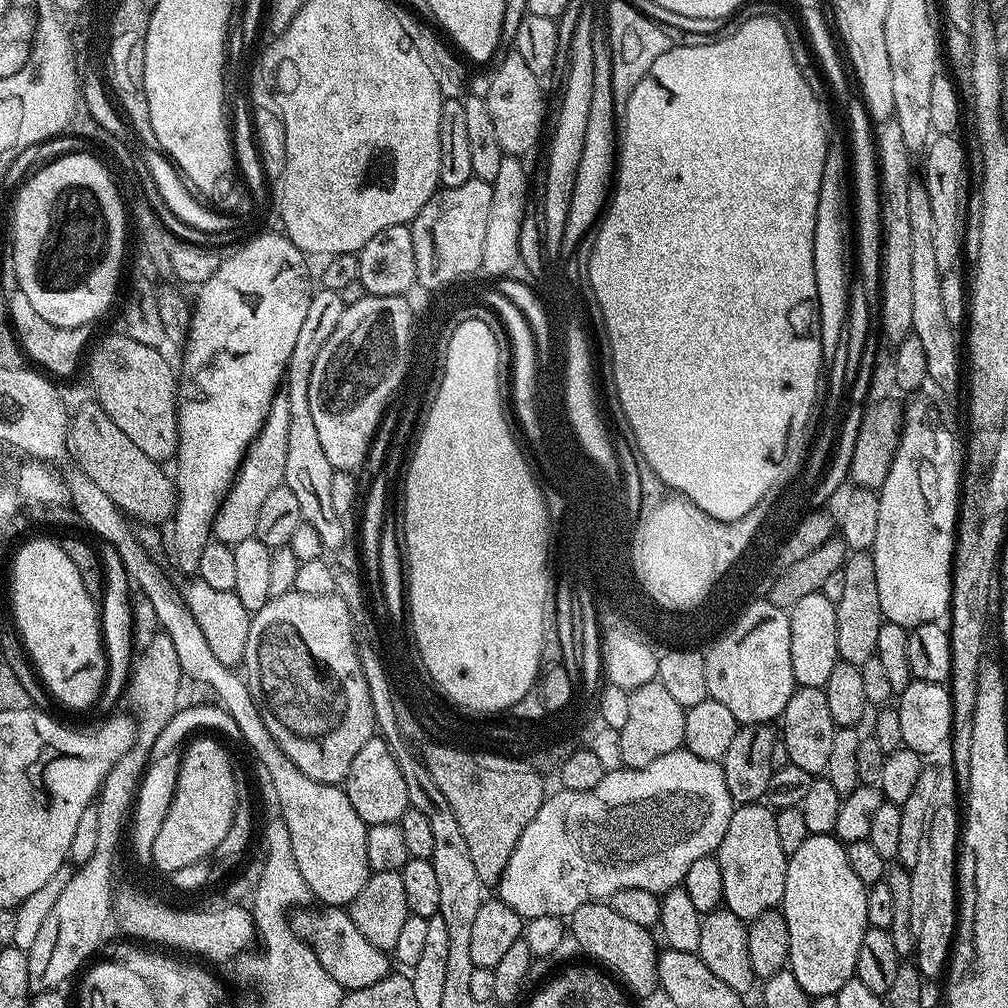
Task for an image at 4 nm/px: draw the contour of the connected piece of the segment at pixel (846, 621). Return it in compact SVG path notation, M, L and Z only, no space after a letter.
M852 552L841 569L843 574L842 596L836 605L837 639L840 660L860 667L875 657L878 630L883 621L881 603L878 600L877 567L871 553Z

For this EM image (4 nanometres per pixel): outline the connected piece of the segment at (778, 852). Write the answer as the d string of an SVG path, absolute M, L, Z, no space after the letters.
M767 803L742 804L733 807L730 826L726 826L726 838L722 838L714 855L722 870L723 907L729 908L731 912L738 914L738 918L742 918L746 922L751 922L754 918L781 907L786 890L789 856L782 850L782 842L778 839L776 812Z

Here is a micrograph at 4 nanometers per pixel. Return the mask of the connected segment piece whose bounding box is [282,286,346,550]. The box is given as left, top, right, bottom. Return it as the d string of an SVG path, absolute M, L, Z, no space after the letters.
M322 286L312 292L310 306L306 306L306 318L298 329L298 339L294 342L294 351L290 353L288 367L282 381L282 394L286 398L286 406L290 408L290 432L286 434L286 470L284 485L298 498L298 510L304 515L303 523L314 526L318 538L325 549L344 548L346 541L341 537L338 518L330 506L330 478L333 468L326 462L326 454L322 451L322 442L318 442L318 429L314 427L314 417L310 414L310 370L314 370L314 362L322 346L334 334L338 322L342 322L345 306L340 293L326 290Z

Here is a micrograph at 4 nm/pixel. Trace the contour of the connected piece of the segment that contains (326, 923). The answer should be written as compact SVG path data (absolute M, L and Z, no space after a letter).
M324 906L319 910L321 912L293 911L290 923L293 932L312 947L314 954L318 954L318 962L322 962L326 974L330 974L330 978L334 978L340 988L348 992L362 990L366 986L374 986L374 982L382 982L382 978L390 975L389 953L378 950L378 946L362 938L358 926L354 926L351 916L343 907Z

